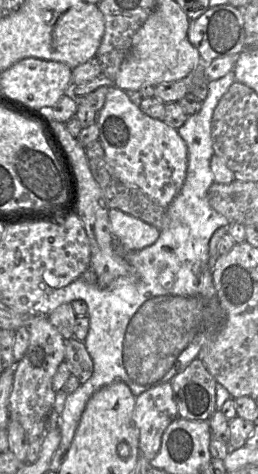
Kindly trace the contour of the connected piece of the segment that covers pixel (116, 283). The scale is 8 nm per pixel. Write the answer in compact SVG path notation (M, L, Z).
M233 71L220 79L209 81L208 95L202 102L200 111L188 116L184 125L177 129L187 146L185 181L166 208L167 215L158 240L140 251L127 252L125 259L135 268L137 276L118 277L105 288L99 288L96 284L89 284L78 278L67 286L46 294L32 307L33 313L43 316L48 316L63 303L71 303L78 299L85 301L88 307L89 331L83 343L93 361L93 374L86 383L80 383L74 392L67 395L58 422L61 432L60 448L64 450L69 449L84 409L94 393L115 381L122 381L137 397L155 386L170 382L197 359L201 348L218 334L221 318L224 323L225 312L214 288L213 269L209 267L209 241L216 229L228 226L230 221L210 206L207 191L215 182L210 168L210 161L214 155L211 120L219 100L234 81L236 80Z

